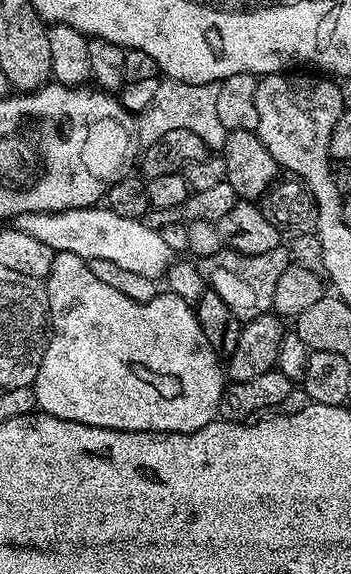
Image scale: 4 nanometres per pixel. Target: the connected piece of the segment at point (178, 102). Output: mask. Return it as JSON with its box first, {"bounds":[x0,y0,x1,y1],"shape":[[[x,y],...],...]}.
{"bounds":[136,78,229,150],"shape":[[[164,78],[156,86],[148,100],[148,109],[138,116],[136,129],[140,135],[141,149],[149,148],[154,142],[158,142],[158,138],[162,138],[162,134],[167,134],[170,130],[190,130],[198,134],[202,142],[206,142],[209,150],[223,149],[229,130],[218,119],[219,83],[191,84]]]}

